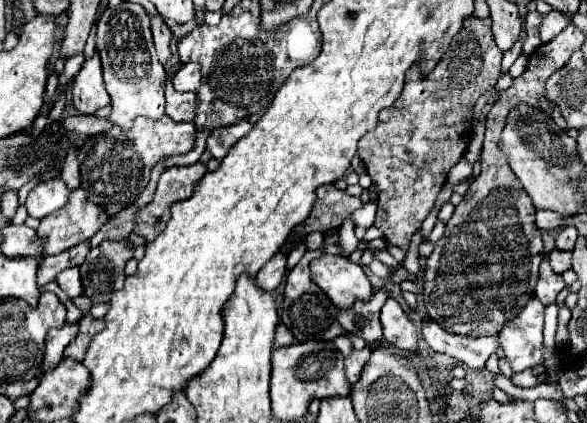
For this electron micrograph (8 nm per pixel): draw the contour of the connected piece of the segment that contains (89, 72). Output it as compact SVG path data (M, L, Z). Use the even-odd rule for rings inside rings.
M98 51L94 57L86 59L82 63L82 69L74 77L72 83L72 101L78 113L88 115L94 113L106 105L110 105L110 95L104 89L102 81L102 67L100 67L100 55Z

